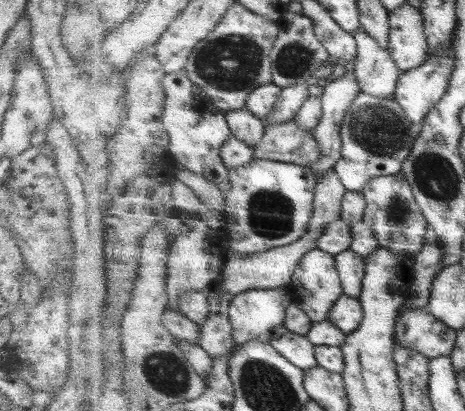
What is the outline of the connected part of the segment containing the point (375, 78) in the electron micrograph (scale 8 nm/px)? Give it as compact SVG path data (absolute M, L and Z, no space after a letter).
M364 27L357 30L355 37L359 42L356 70L362 90L378 98L395 98L403 76L399 63L389 48L380 46Z

